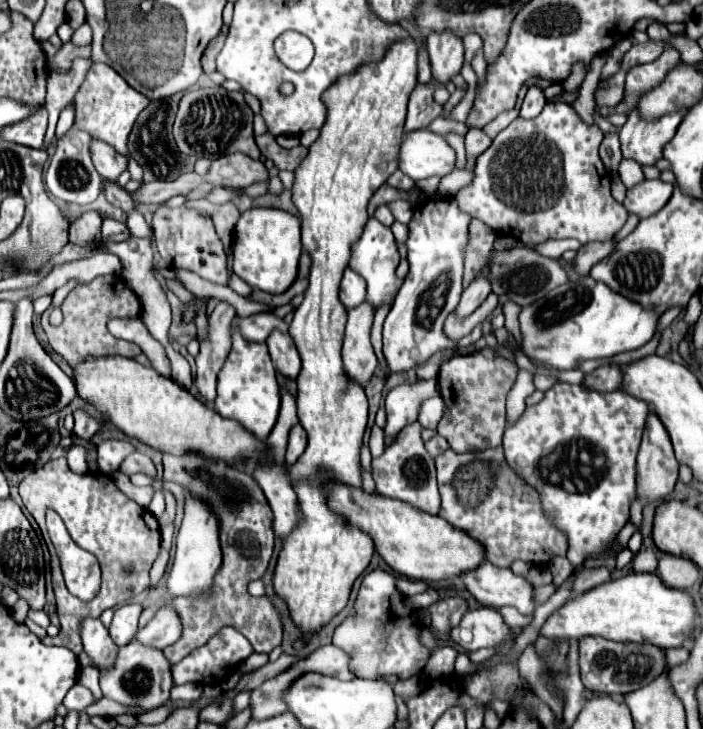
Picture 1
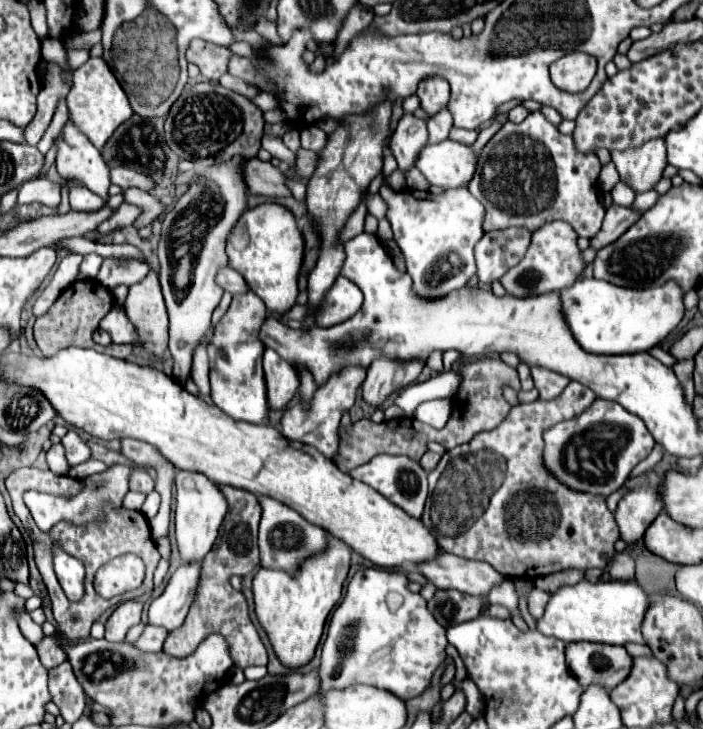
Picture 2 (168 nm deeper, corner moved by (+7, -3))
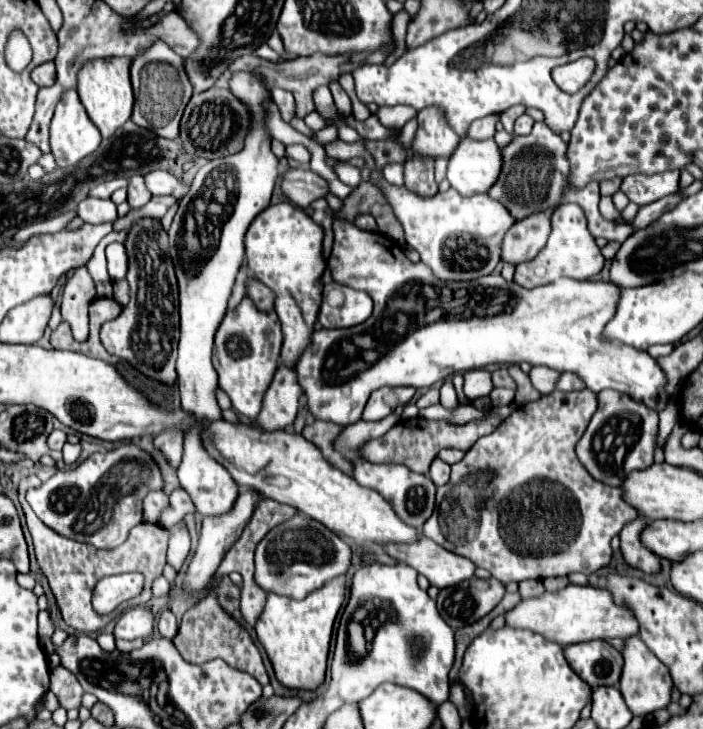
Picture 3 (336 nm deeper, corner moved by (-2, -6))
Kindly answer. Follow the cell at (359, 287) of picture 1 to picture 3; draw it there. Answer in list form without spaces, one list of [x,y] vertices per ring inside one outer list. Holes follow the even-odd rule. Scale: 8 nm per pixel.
[[[330,283],[322,291],[318,319],[322,327],[354,327],[372,315],[372,299],[366,291],[350,289],[340,283]]]

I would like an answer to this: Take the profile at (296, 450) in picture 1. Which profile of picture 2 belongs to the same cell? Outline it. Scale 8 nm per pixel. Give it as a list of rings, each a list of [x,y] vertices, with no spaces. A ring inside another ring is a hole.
[[[351,366],[349,370],[343,370],[341,376],[331,376],[325,386],[317,388],[307,408],[301,402],[287,408],[283,418],[281,418],[283,436],[289,438],[289,440],[295,440],[295,442],[315,446],[321,454],[325,454],[327,458],[333,458],[337,454],[337,448],[339,448],[337,428],[339,428],[339,422],[341,422],[341,414],[343,414],[343,410],[349,410],[353,406],[355,394],[357,394],[361,382],[365,380],[365,374],[367,374],[365,368]]]

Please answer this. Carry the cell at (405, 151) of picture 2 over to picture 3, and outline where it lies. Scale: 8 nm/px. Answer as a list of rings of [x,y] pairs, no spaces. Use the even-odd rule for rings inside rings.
[[[410,157],[404,163],[404,185],[418,195],[436,195],[438,185],[434,181],[434,159],[432,157]]]

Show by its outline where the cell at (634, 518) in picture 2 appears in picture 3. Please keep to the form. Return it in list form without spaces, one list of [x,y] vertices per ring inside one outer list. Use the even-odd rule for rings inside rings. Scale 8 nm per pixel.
[[[638,515],[634,521],[624,525],[624,529],[620,531],[620,541],[622,541],[624,559],[630,567],[640,569],[644,573],[654,573],[660,569],[660,559],[640,539],[646,525],[648,521],[642,515]]]

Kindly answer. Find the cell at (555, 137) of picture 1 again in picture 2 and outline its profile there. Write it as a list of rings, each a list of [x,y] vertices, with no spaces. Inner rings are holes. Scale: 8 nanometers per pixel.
[[[541,112],[529,114],[521,124],[505,122],[503,128],[487,142],[487,146],[479,154],[477,172],[469,182],[469,192],[481,200],[487,210],[485,216],[485,232],[489,230],[503,230],[509,226],[529,226],[535,232],[545,222],[565,220],[569,222],[579,236],[593,238],[603,224],[605,208],[597,202],[597,178],[601,172],[601,164],[597,156],[583,156],[573,150],[573,136],[565,136],[545,120]]]

